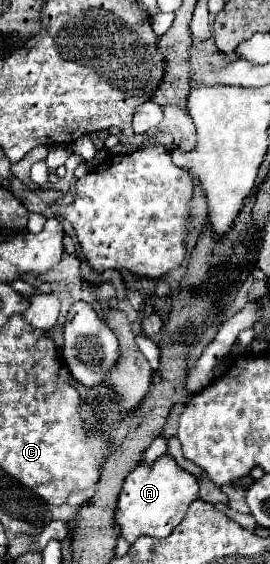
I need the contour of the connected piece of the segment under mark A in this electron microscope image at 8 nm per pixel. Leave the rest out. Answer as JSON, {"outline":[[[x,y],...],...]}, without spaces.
{"outline":[[[161,455],[151,467],[147,463],[139,463],[125,479],[123,489],[119,493],[115,521],[121,529],[121,535],[133,543],[141,535],[151,535],[157,539],[167,537],[185,517],[189,505],[199,495],[199,483],[193,475],[183,471],[177,461],[169,455]]]}

